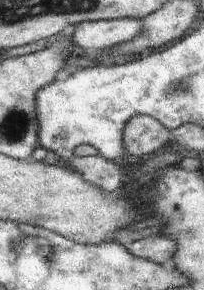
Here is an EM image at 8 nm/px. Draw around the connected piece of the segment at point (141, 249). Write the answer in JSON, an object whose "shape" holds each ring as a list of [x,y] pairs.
{"shape":[[[156,234],[134,241],[127,248],[134,256],[151,260],[164,268],[171,268],[174,265],[172,257],[177,246],[174,240]]]}

